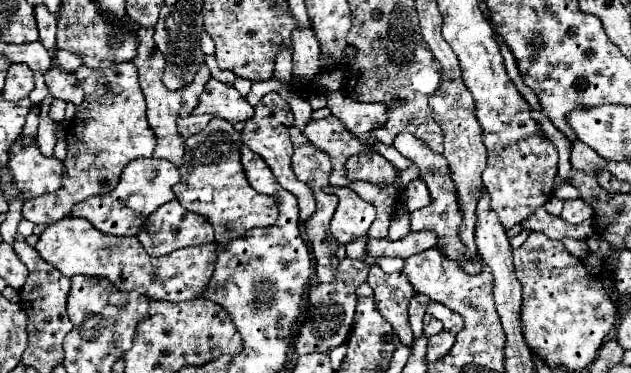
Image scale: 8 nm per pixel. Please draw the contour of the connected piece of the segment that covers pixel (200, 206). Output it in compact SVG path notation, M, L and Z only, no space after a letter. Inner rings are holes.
M212 118L202 132L186 140L186 164L180 168L180 182L174 186L178 202L186 210L204 216L214 226L218 244L228 244L228 240L234 240L256 226L272 226L278 218L276 200L268 194L258 194L248 184L240 164L240 146L240 132L228 122Z

